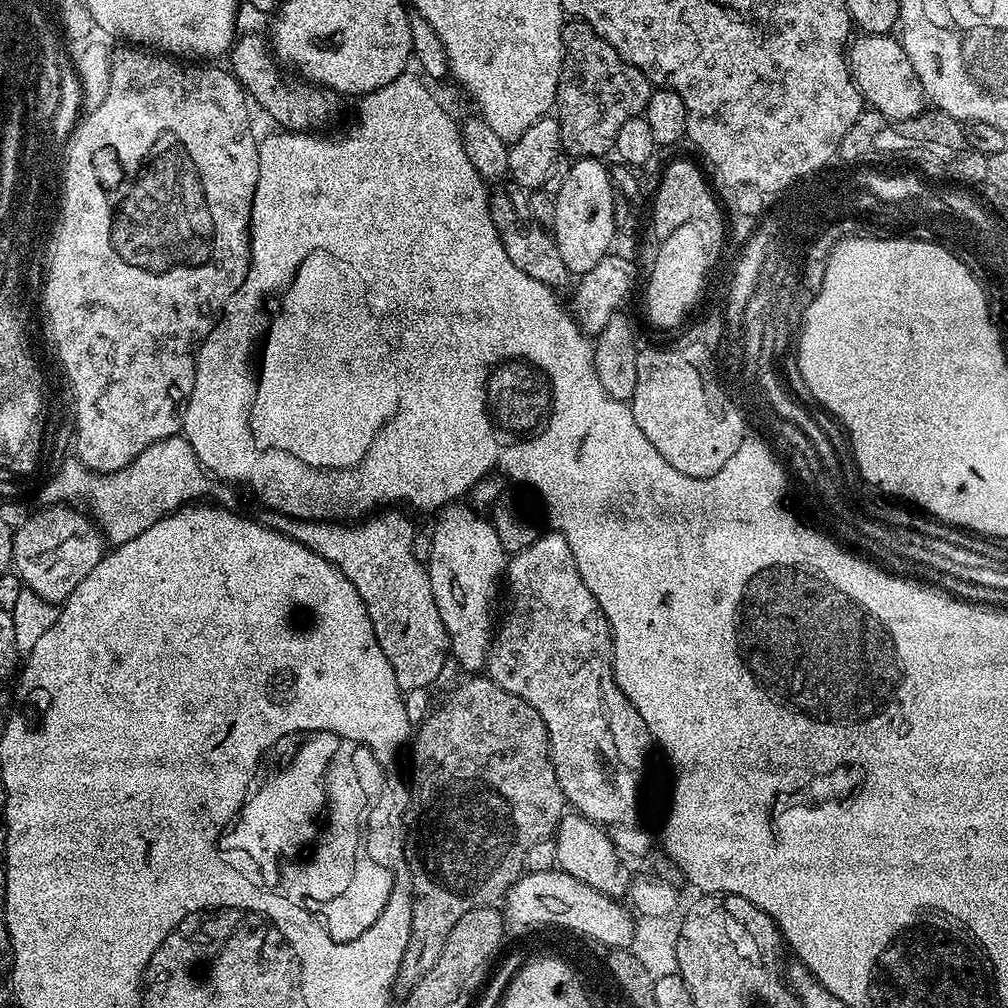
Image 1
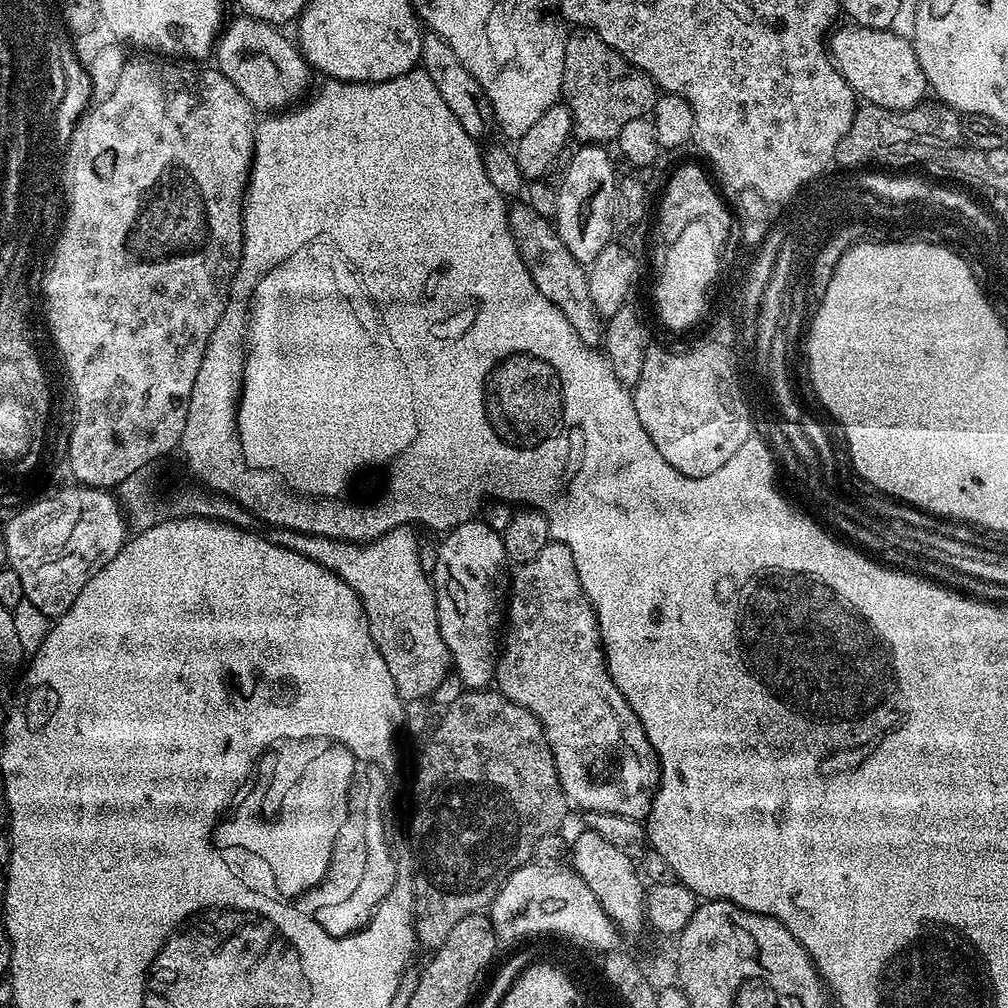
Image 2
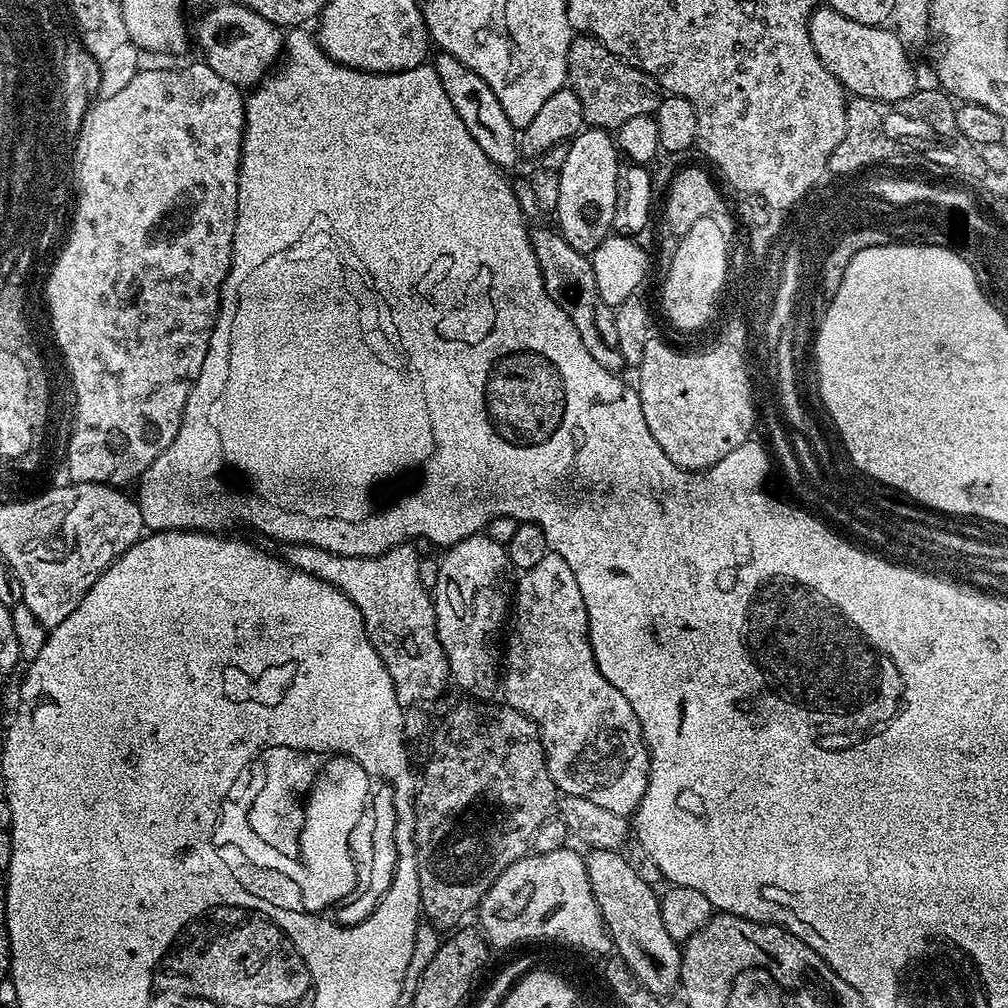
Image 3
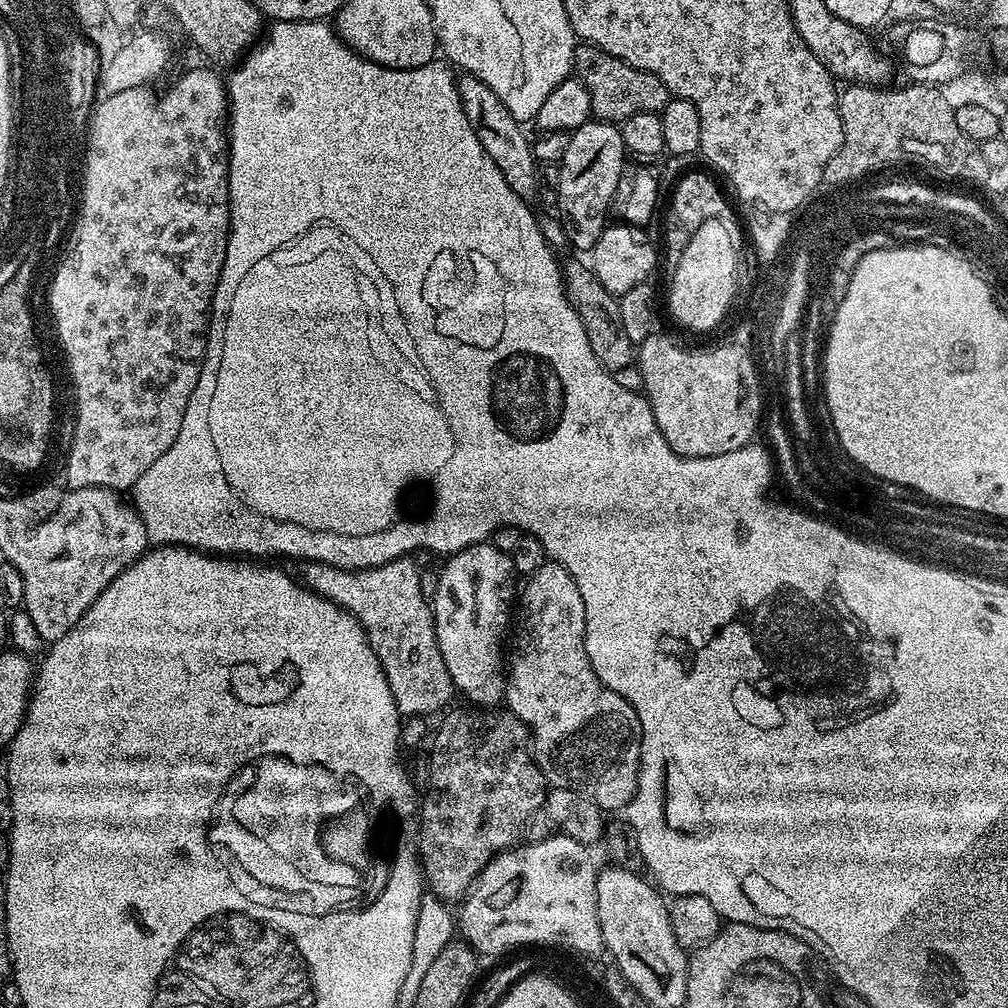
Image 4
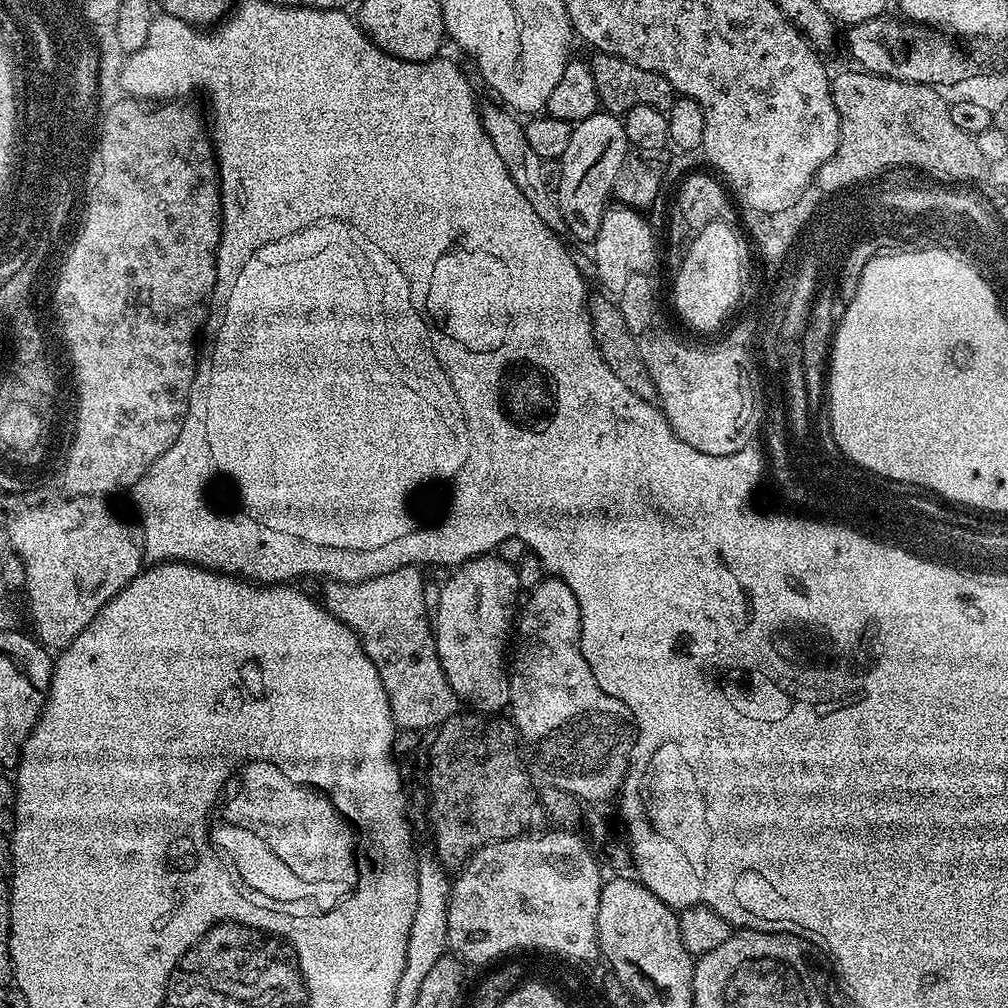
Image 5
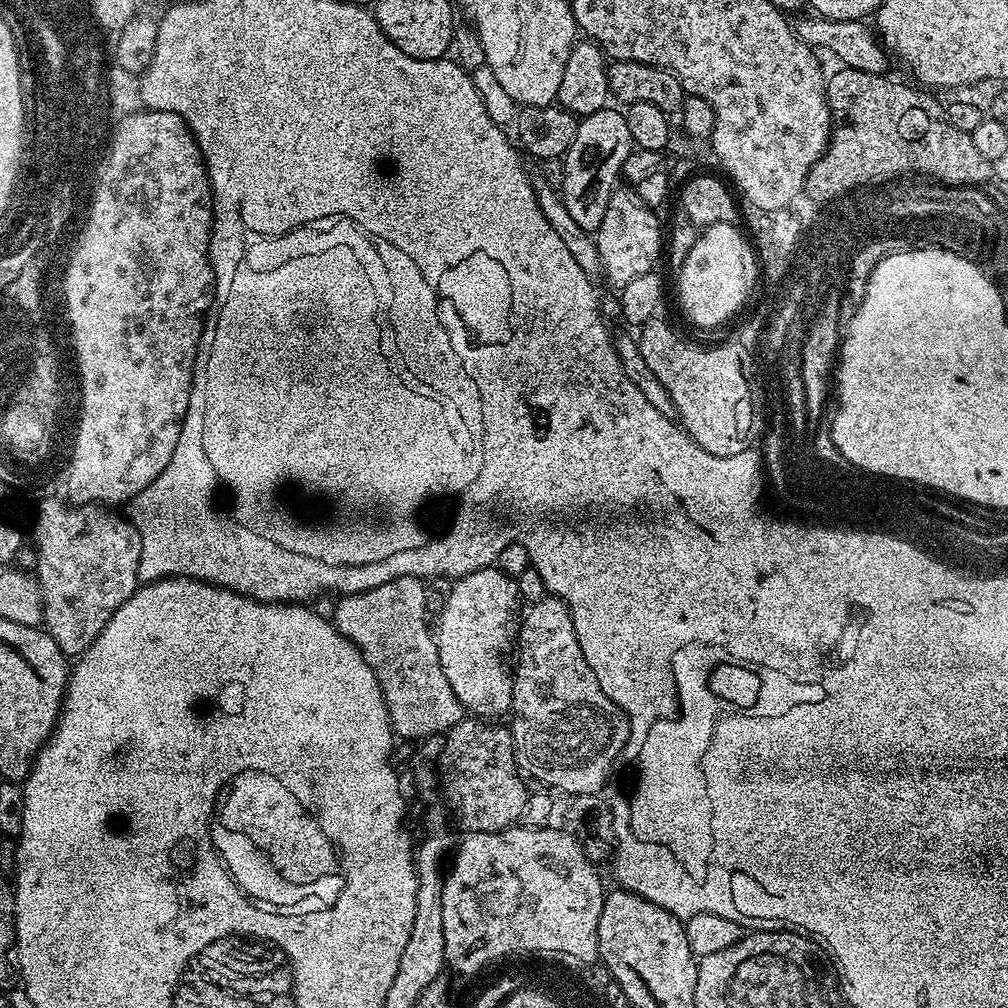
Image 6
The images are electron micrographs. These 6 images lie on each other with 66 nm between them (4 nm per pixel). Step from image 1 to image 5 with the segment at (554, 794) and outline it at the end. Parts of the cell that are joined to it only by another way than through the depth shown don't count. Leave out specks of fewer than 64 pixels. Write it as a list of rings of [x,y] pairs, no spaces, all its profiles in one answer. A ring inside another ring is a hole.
[[[464,710],[441,724],[435,733],[437,736],[432,744],[432,765],[428,768],[428,784],[432,787],[432,805],[428,812],[432,815],[432,832],[436,835],[434,852],[444,862],[467,861],[473,852],[484,845],[492,844],[495,840],[511,840],[525,831],[524,823],[532,812],[532,802],[534,806],[534,788],[532,792],[532,780],[528,777],[529,769],[522,759],[522,745],[516,725],[511,719],[500,718],[496,714]]]

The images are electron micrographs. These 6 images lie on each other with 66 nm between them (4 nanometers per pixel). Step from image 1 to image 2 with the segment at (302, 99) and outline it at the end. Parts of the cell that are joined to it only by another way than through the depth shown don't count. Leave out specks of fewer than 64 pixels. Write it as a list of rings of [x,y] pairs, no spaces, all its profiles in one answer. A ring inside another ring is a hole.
[[[240,14],[237,17],[237,20],[229,19],[216,37],[215,67],[223,76],[230,78],[230,82],[238,86],[242,98],[261,113],[275,114],[293,107],[309,91],[308,61],[299,47],[280,33],[283,31],[277,25],[256,20],[253,16]]]

